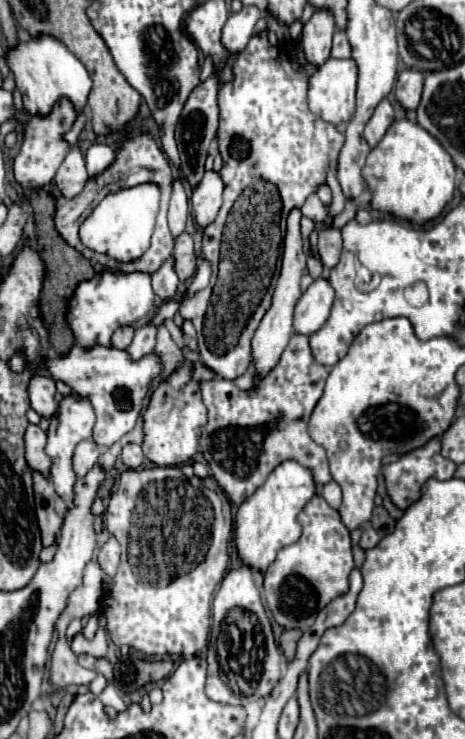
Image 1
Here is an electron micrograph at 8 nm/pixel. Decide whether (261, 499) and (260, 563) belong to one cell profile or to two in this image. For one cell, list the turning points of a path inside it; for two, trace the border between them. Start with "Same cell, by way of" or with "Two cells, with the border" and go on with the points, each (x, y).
Same cell, by way of (277, 527), (261, 562)

